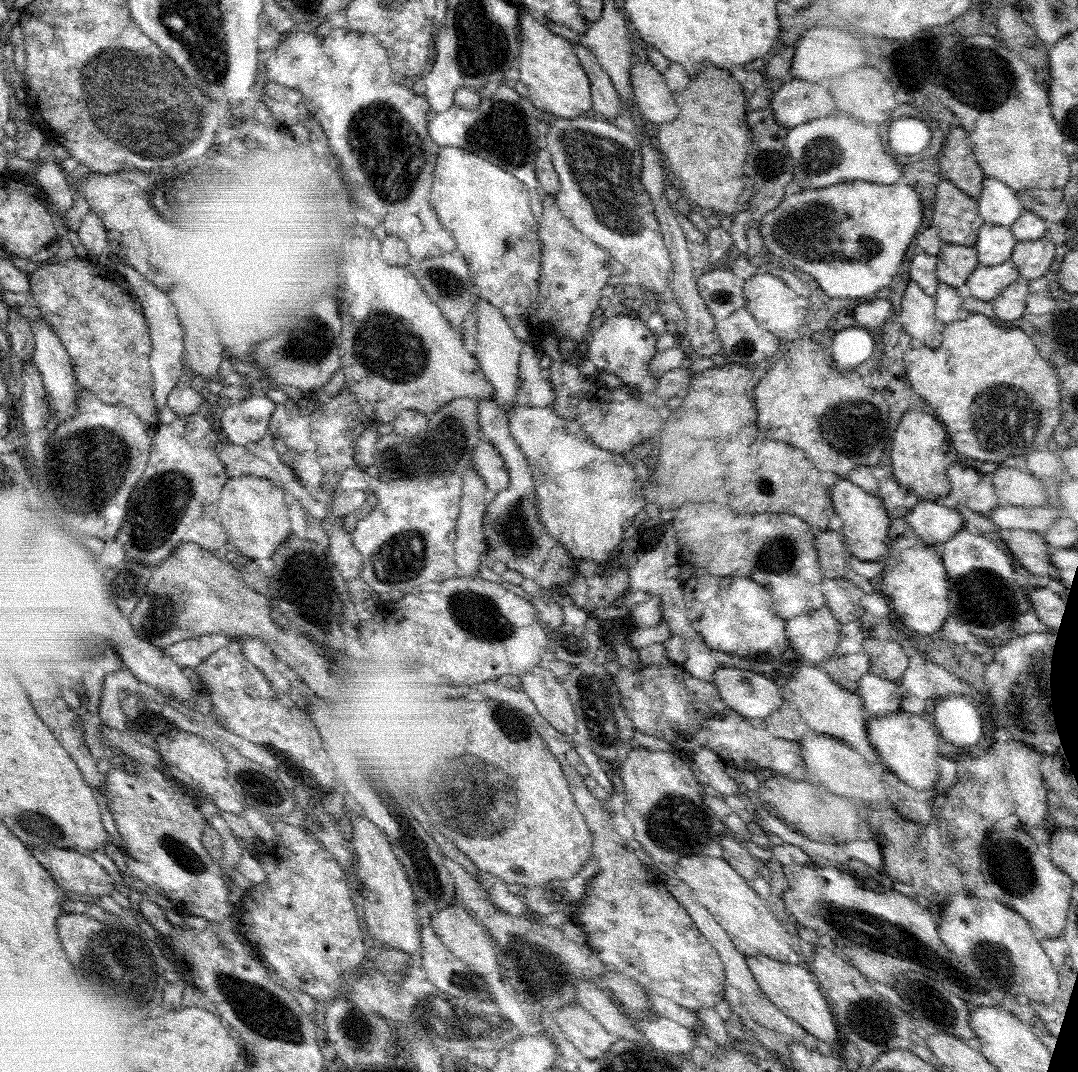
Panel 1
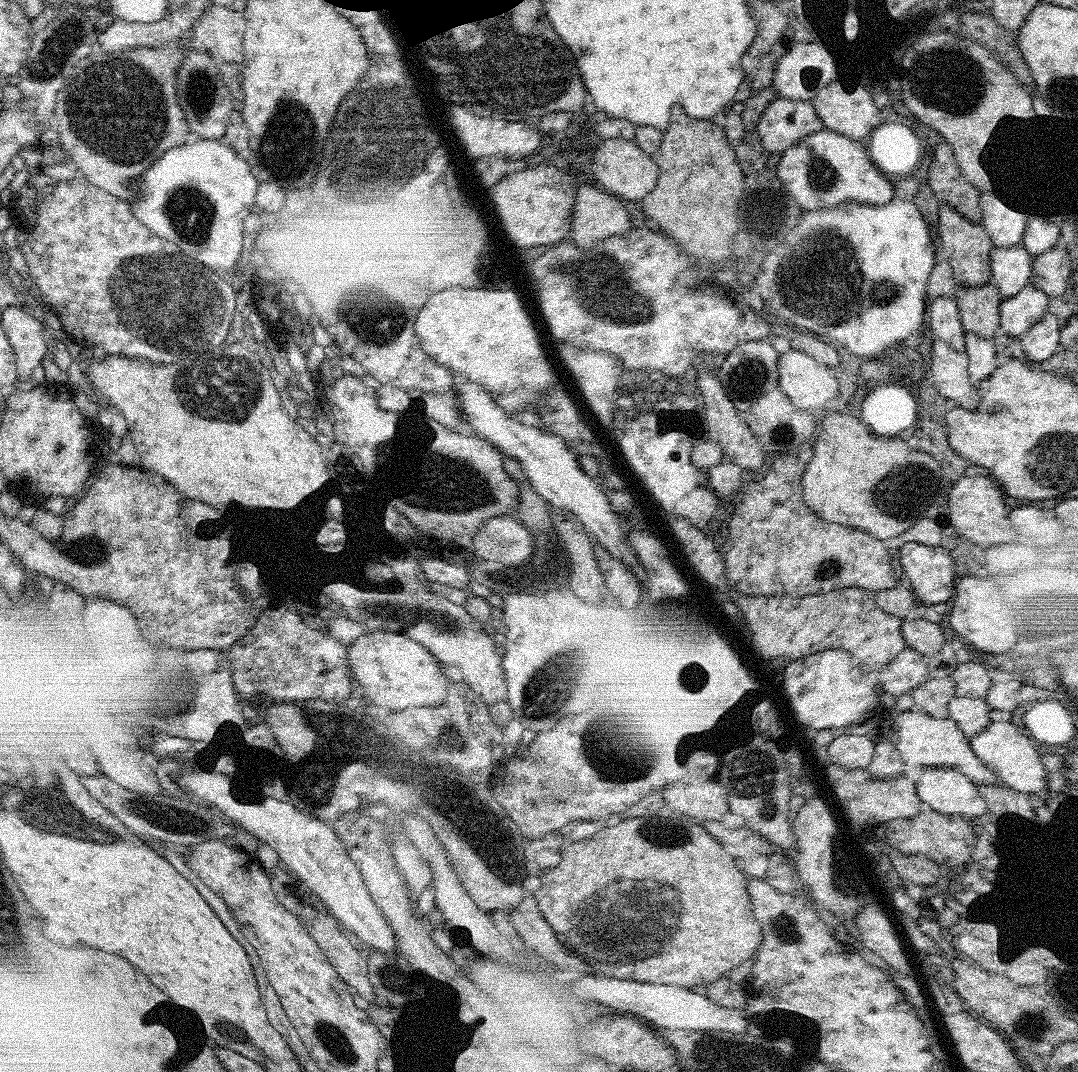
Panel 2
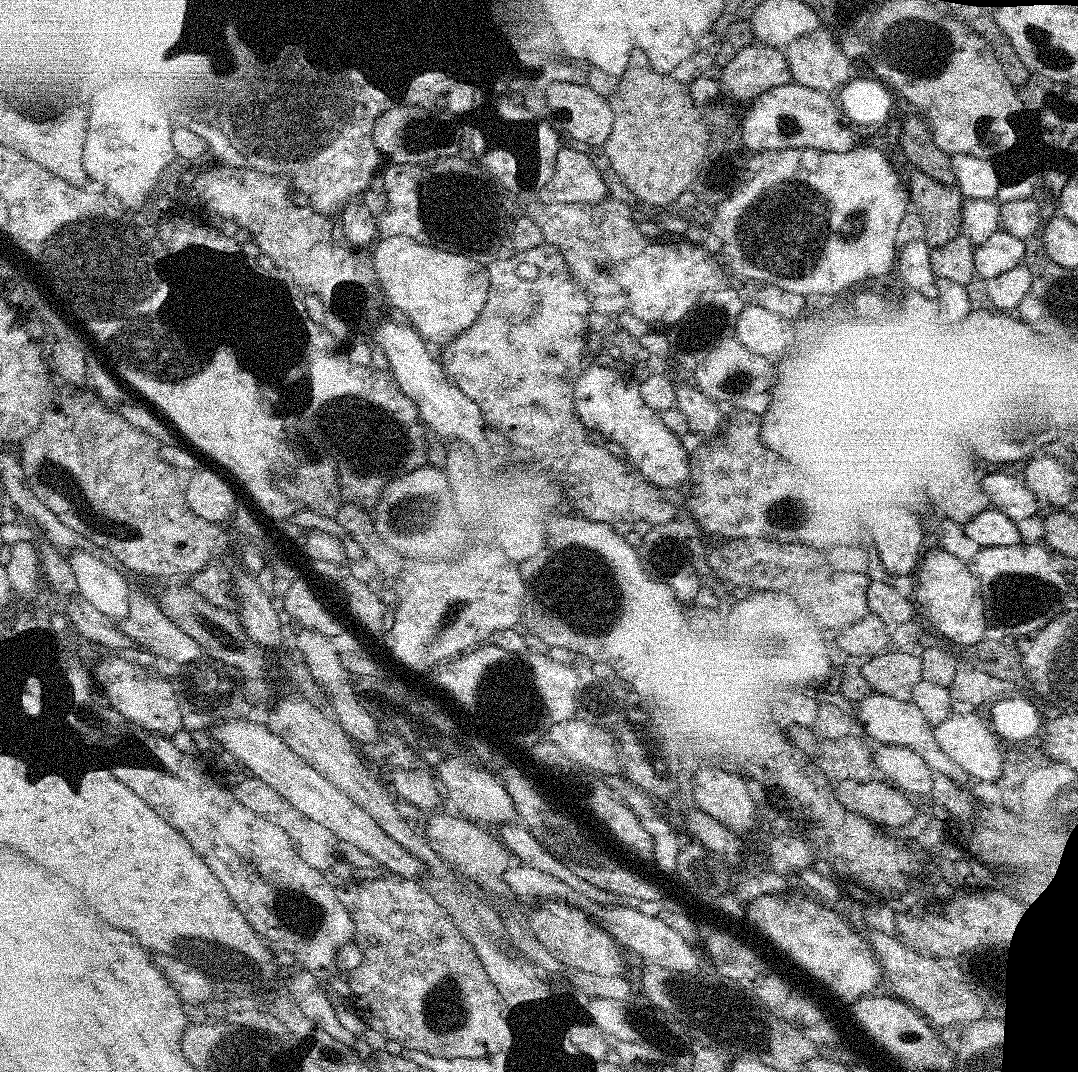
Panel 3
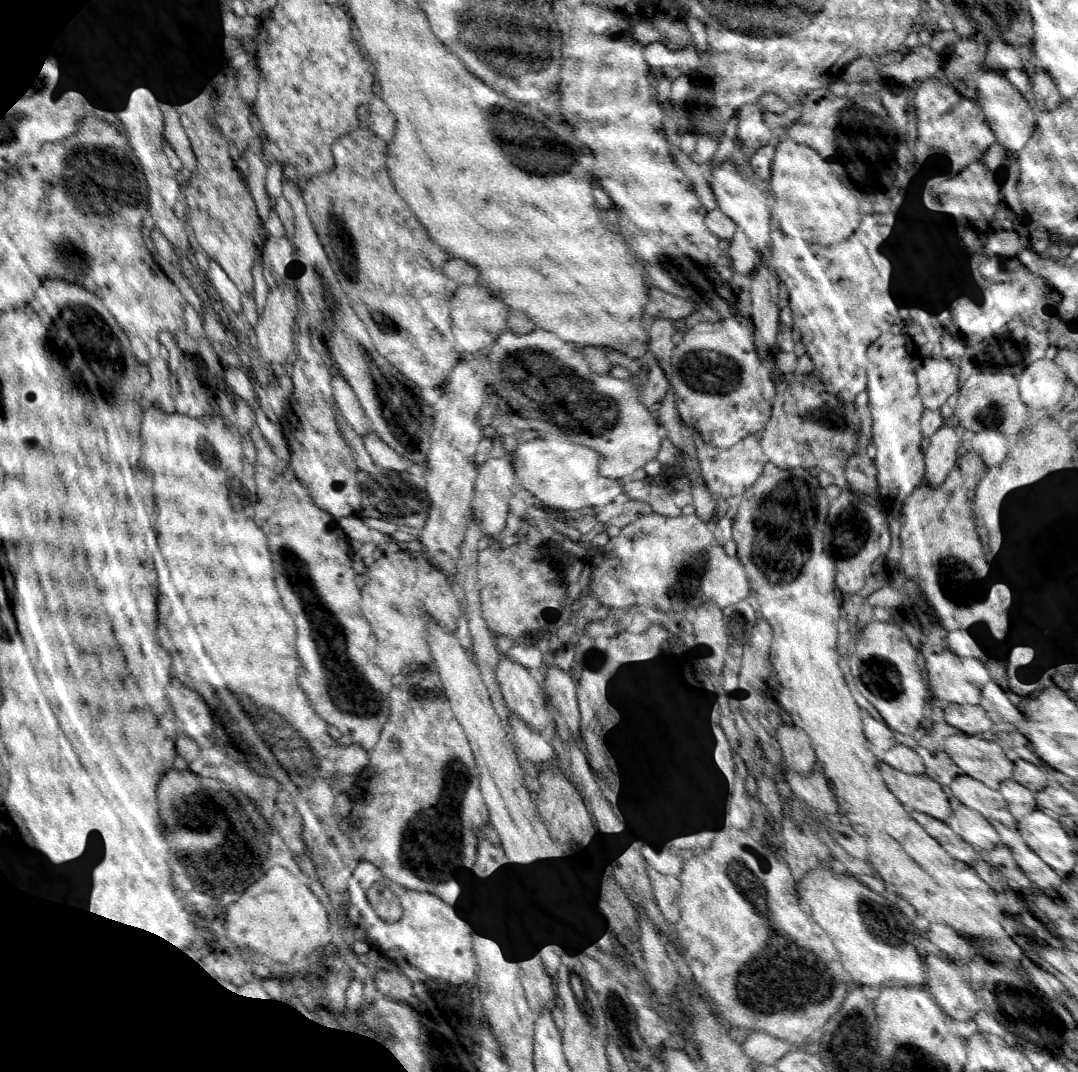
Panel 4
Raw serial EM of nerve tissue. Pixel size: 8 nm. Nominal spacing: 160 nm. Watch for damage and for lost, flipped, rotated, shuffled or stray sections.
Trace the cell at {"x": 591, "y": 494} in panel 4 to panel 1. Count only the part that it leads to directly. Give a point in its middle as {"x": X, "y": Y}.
{"x": 253, "y": 510}

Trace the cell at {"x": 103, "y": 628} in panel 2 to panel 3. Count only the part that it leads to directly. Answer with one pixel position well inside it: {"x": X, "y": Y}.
{"x": 101, "y": 586}

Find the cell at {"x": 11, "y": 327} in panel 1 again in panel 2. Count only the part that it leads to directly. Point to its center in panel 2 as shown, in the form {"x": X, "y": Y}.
{"x": 65, "y": 605}

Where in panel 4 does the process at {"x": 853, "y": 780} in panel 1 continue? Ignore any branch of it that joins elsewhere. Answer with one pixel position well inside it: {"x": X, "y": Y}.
{"x": 980, "y": 832}

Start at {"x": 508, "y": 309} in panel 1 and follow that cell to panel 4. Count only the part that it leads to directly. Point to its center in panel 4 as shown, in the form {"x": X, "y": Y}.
{"x": 815, "y": 209}

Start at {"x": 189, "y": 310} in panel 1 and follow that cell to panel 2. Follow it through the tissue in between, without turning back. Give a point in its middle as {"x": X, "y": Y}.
{"x": 448, "y": 630}

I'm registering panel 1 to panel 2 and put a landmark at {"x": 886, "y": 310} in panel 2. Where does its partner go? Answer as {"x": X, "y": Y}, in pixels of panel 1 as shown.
{"x": 872, "y": 255}

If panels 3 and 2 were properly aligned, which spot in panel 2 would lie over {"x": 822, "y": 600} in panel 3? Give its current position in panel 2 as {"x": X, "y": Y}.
{"x": 865, "y": 638}

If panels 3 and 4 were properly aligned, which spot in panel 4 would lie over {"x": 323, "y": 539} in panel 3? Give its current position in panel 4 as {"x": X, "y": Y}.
{"x": 622, "y": 368}

